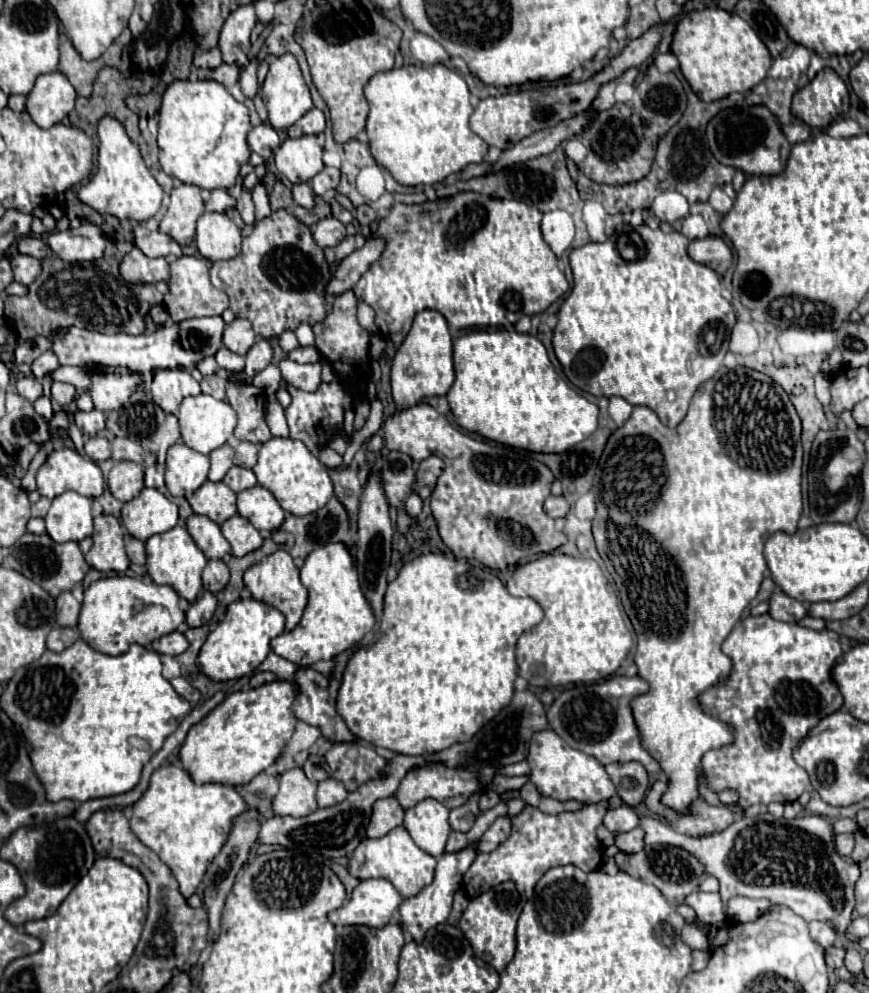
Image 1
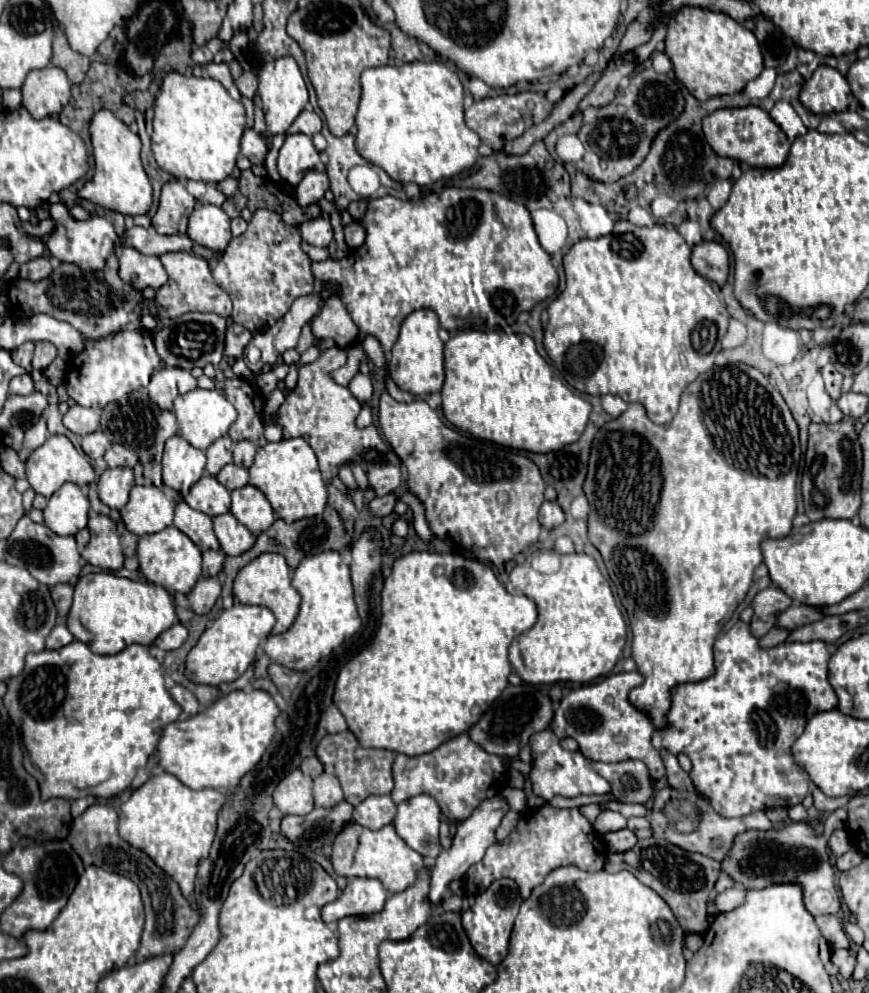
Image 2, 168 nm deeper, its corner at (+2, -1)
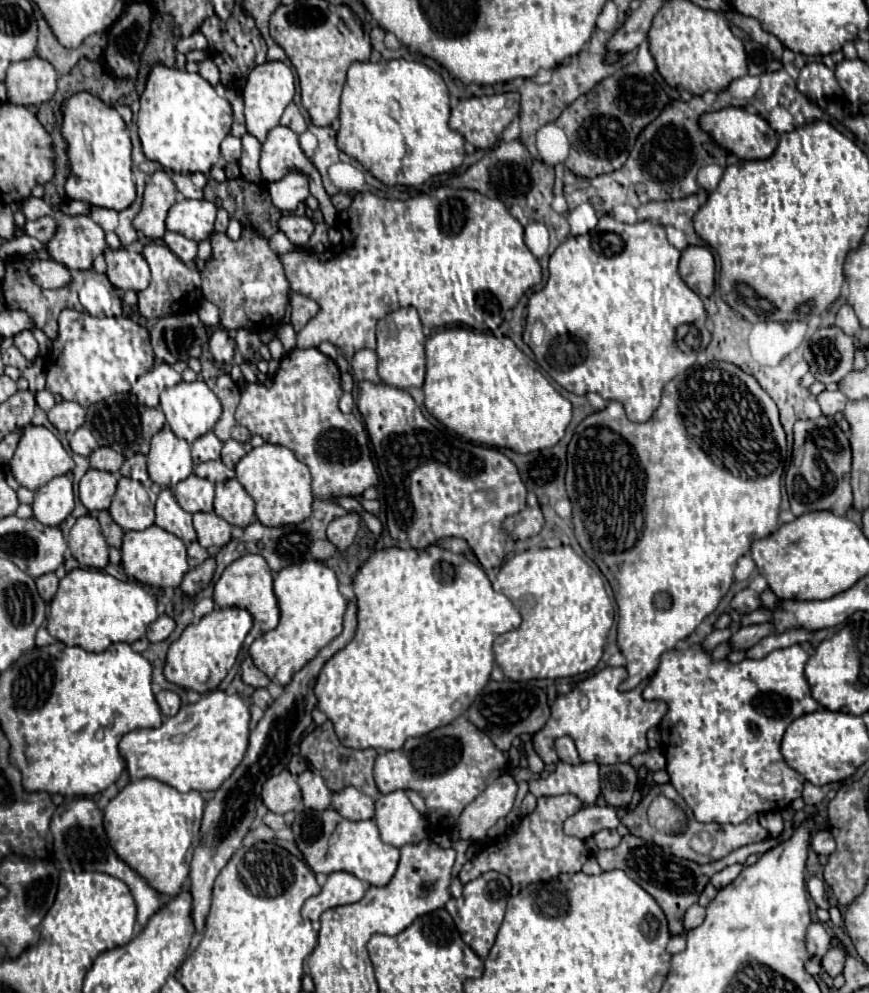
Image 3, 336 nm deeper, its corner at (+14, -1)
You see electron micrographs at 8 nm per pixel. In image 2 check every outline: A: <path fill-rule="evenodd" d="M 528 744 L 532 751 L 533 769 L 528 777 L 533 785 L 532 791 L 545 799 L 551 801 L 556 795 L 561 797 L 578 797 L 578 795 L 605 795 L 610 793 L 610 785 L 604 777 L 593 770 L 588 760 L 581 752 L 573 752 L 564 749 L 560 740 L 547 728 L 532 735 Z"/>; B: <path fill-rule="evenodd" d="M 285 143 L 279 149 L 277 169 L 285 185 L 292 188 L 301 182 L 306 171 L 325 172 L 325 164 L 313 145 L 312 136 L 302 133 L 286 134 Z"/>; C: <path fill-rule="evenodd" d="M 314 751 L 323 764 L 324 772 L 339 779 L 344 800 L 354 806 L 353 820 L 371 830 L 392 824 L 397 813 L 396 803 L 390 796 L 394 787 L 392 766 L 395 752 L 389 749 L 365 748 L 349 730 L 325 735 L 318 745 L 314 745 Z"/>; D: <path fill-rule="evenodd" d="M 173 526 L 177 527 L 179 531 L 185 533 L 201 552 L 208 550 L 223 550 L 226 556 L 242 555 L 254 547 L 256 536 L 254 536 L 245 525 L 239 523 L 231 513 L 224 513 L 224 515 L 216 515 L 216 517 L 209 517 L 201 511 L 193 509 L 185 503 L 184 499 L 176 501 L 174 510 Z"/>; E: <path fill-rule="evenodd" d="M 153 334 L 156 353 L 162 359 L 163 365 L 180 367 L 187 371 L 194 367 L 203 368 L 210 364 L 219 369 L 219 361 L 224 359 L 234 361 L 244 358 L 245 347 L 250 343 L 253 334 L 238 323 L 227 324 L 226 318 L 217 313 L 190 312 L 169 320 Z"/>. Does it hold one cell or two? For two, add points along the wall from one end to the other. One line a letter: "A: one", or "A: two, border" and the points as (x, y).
A: one
B: one
C: two, border (389, 794), (369, 794), (354, 806)
D: two, border (212, 518), (212, 529), (220, 549)
E: two, border (228, 324), (225, 327), (223, 346), (225, 358)

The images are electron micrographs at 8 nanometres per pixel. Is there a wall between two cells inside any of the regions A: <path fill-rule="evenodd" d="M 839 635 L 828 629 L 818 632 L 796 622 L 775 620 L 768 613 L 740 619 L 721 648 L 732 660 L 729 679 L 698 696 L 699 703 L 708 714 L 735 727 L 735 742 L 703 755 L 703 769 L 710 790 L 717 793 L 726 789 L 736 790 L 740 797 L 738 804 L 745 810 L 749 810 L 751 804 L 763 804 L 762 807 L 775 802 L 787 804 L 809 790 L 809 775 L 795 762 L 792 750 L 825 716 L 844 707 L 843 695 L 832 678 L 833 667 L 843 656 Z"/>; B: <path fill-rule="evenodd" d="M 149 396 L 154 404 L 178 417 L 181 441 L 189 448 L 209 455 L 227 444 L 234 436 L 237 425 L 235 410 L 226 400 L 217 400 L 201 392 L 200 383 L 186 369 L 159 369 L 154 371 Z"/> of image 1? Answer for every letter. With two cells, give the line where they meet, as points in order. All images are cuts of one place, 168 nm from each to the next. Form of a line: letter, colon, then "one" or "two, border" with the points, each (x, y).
A: one
B: two, border (201, 393), (188, 395), (180, 403), (177, 415)

